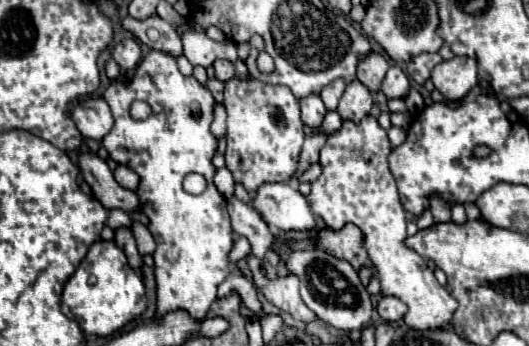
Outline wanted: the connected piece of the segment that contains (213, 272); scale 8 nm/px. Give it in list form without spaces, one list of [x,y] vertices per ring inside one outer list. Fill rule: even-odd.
[[[155,49],[141,59],[127,85],[123,81],[113,81],[103,93],[103,99],[109,103],[115,117],[115,125],[103,139],[103,147],[113,161],[131,167],[141,177],[137,195],[141,199],[141,211],[149,217],[149,231],[157,241],[153,253],[157,313],[163,315],[185,309],[201,319],[217,299],[217,287],[231,273],[229,251],[235,241],[227,201],[213,185],[215,167],[211,159],[217,151],[217,139],[209,127],[215,99],[193,75],[181,75],[171,53]],[[135,99],[145,99],[153,107],[151,117],[145,121],[135,121],[129,115],[129,107]],[[193,109],[199,109],[201,117],[193,117]],[[189,173],[205,177],[207,189],[201,195],[191,195],[183,189],[183,179]]]

